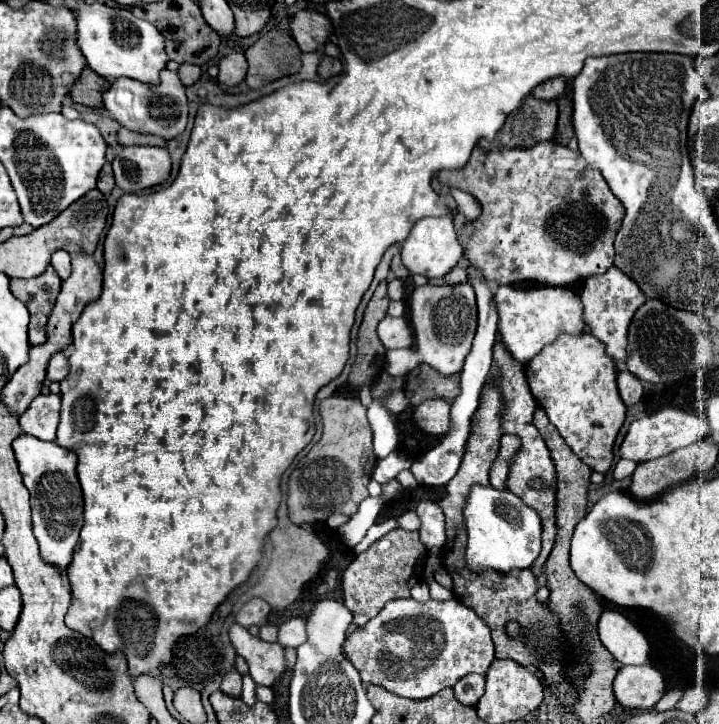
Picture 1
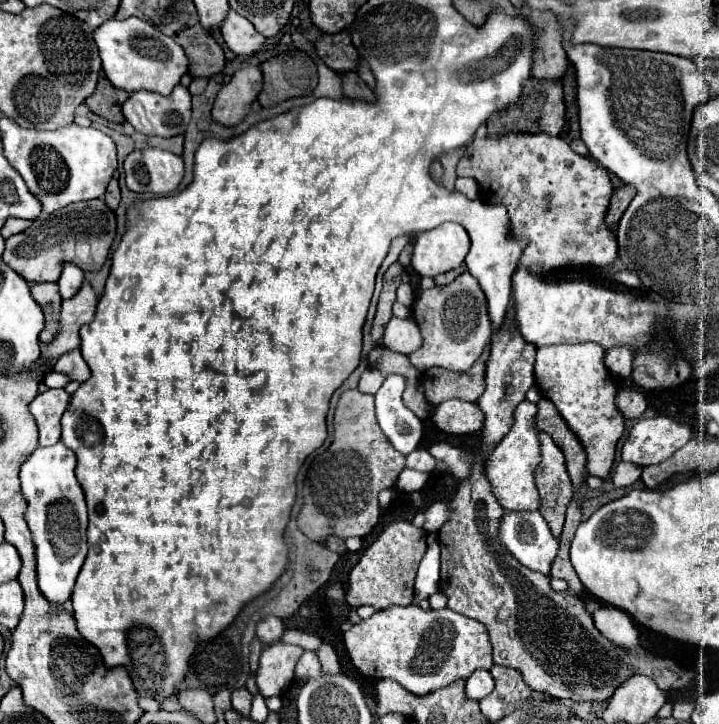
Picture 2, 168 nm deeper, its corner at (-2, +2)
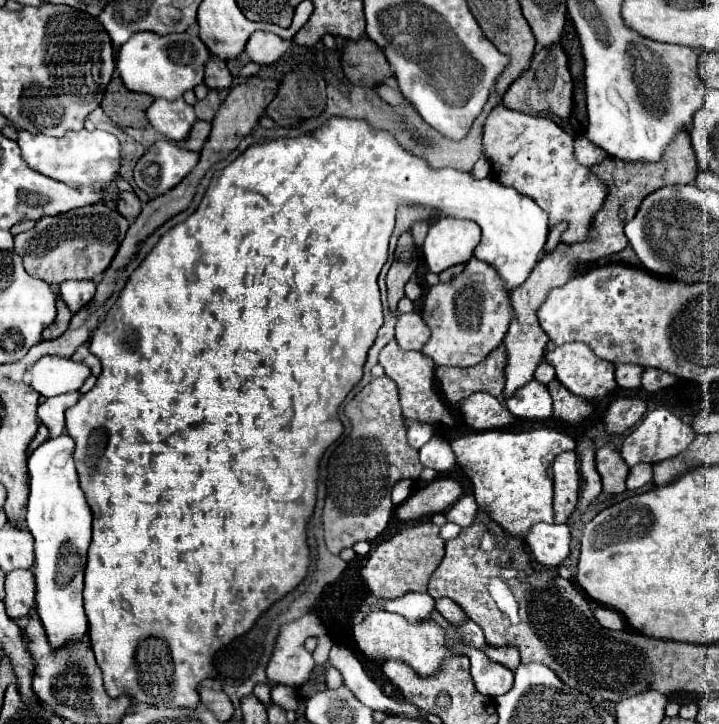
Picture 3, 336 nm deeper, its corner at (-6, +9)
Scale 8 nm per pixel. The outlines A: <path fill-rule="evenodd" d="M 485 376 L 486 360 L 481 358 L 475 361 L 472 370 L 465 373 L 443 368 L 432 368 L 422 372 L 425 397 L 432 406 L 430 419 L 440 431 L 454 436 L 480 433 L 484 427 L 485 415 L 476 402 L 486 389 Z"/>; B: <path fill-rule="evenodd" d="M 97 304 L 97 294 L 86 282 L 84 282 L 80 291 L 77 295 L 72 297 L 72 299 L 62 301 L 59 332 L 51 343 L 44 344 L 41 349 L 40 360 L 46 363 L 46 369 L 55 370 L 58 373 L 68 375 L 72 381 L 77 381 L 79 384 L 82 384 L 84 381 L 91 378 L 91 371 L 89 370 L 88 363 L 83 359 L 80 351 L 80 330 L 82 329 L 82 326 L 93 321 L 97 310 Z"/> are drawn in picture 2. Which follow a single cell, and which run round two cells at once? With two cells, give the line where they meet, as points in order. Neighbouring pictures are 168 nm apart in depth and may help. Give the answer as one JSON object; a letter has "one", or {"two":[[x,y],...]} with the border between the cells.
{"A":{"two":[[475,402],[451,398],[432,407]]},"B":{"two":[[79,349],[74,348],[64,353],[54,363],[52,369]]}}

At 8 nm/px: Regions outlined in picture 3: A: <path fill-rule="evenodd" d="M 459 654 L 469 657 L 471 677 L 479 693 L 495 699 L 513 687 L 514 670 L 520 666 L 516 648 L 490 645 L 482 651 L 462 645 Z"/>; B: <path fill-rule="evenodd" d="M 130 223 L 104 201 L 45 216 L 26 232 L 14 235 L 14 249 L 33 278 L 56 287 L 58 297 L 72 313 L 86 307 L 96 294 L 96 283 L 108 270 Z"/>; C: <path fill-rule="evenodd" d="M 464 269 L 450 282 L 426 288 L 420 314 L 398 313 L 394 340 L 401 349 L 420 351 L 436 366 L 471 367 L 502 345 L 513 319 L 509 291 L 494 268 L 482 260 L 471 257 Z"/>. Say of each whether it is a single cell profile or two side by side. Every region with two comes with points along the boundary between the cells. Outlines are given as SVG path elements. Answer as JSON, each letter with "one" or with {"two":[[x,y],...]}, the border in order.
{"A":{"two":[[485,651],[484,653],[492,661],[501,663],[513,671]]},"B":{"two":[[96,280],[65,279],[56,287]]},"C":{"two":[[419,315],[430,332],[428,339],[420,350]]}}

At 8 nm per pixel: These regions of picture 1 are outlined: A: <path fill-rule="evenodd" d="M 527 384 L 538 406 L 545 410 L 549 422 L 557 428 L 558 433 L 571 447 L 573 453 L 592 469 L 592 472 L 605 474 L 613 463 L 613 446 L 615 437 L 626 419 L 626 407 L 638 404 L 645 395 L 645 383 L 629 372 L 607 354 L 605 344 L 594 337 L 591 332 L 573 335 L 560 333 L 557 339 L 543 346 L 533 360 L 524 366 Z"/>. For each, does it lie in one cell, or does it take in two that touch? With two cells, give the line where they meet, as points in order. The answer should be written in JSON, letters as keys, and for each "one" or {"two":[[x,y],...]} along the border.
{"A":{"two":[[619,367],[615,377],[616,385],[620,398],[626,406]]}}

